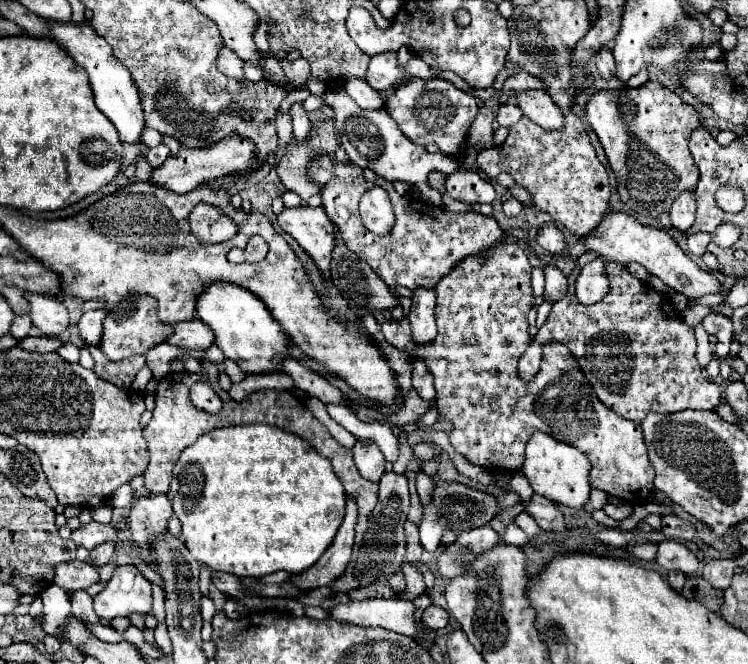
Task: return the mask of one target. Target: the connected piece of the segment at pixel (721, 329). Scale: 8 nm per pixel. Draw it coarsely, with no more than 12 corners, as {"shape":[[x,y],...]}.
{"shape":[[724,314],[702,320],[708,334],[718,338],[716,355],[727,358],[732,340],[732,320]]}

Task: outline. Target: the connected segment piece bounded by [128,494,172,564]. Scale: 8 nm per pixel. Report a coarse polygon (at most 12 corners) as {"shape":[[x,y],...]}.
{"shape":[[166,494],[140,496],[130,508],[132,540],[152,564],[150,542],[166,530]]}

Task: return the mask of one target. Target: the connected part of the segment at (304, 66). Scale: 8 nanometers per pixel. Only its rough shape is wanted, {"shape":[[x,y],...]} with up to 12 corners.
{"shape":[[300,57],[282,61],[281,67],[295,89],[302,89],[310,76],[310,66]]}

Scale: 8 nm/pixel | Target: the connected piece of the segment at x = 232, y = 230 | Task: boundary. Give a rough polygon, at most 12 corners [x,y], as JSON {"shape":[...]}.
{"shape":[[200,202],[190,230],[202,244],[228,242],[238,226],[220,208]]}

